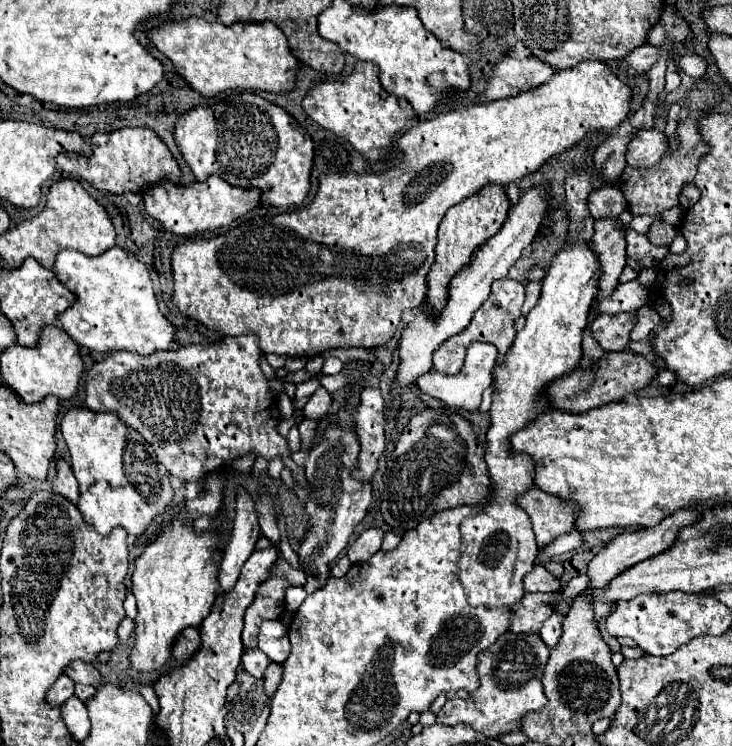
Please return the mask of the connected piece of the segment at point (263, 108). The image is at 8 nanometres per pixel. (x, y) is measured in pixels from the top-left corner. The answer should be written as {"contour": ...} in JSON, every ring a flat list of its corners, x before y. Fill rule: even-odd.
{"contour":[[233,93,209,107,195,107,187,111,175,125,175,143,183,159,193,169,197,181,205,181,211,175,219,175,229,185,257,187,263,191,265,207,297,207,305,201,311,189,311,167,313,167,313,143,311,135,299,125,291,123,291,115,279,105,265,101,257,93]]}

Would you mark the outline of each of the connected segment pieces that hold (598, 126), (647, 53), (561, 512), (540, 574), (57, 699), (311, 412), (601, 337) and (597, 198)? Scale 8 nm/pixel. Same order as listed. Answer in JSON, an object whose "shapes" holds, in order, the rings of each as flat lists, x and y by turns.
{"shapes":[[[583,61,573,69,565,69,555,73,547,83,519,93,517,97,509,99,499,99,491,101,487,105,483,103,473,103,443,115,437,115,429,121,423,121,415,127,411,127,405,135,399,137,397,149,399,149,399,159,393,169,381,173,381,175,355,175,355,173,329,173,319,179,319,191,313,199,311,205,297,209,293,213,277,215,277,217,255,217,239,227,213,237,213,239,191,239,183,245,179,245,173,251,173,303,187,313,191,319,203,323,209,329,217,329,223,335,243,335,243,333,253,333,259,335,259,347,265,353,277,353,277,355,287,355,287,357,317,357,323,355,329,349,339,349,339,347,381,347,385,345,397,331,401,313,403,309,419,307,425,301,425,291,427,291,427,273,435,261,435,243,437,243,437,227,443,221,447,209,453,205,459,205,463,199,477,195,479,189,485,185,501,185,507,187,509,183,519,183,525,175,535,173,541,169,549,159,569,151,575,147,579,141,587,139,591,133,597,131,617,131,617,127,627,119,631,111,631,99,633,99,633,89,605,63,605,61]],[[645,43,639,49,635,49,631,55,627,55,627,59,623,59,623,61,629,65,631,73,647,73,647,69,651,69,657,59,657,48]],[[537,487,521,495,517,501,531,517,537,545,541,549,575,529,575,519,579,513,577,503,563,501,559,495,545,495,545,491,539,491]],[[535,565,533,571,525,577,525,591,527,593,551,593,559,591,561,581,553,573,549,573,543,565]],[[61,675,47,693,47,701,51,705,63,705,75,693,75,685,67,675]],[[319,387,319,389,311,395,311,399,307,401,307,405,303,407,305,417,319,421,321,417,325,417,325,415,327,415,327,411,329,411,331,403,333,403,331,393,329,393,325,387]],[[635,311,619,315,597,315,591,323,591,333,605,351,625,351,631,329,637,325]],[[617,185,601,187,597,191,591,191,589,195,589,211,595,219,619,217,621,211,625,209,627,209,627,201,623,199,623,193]]]}

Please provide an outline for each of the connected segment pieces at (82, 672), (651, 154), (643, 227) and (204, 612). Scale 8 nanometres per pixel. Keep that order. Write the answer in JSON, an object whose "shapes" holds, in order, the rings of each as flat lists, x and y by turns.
{"shapes":[[[77,661,77,663,71,663,65,673,75,681,75,683,83,683,83,685,93,685,93,687,99,687,101,685,101,673,91,665,91,663,83,663,83,661]],[[641,129,627,145,627,165,631,167,651,167,665,153,665,135,659,129]],[[633,217,633,221,629,223,629,225,619,225,619,229,623,231,623,235,627,235,627,229,633,229,633,231,637,231,637,233,647,233,649,231,649,227,651,227,651,223,655,221,655,217]],[[175,515,173,521,167,525,167,529,159,535,159,539,147,545,143,555,135,561,131,589,137,597,137,617,135,617,135,645,129,651,129,663,135,671,149,673,167,665,179,633,185,627,199,627,201,621,209,615,219,591,219,581,217,581,219,567,215,565,215,559,219,559,217,541,219,535,215,533,215,527,209,533,197,535,193,525,183,525,183,515]]]}

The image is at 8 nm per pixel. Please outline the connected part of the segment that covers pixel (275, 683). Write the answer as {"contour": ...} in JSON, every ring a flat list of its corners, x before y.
{"contour":[[273,661,267,671,265,671,265,693,271,697,275,693,275,689,279,687,281,683,281,677,283,677,283,663,277,663]]}

